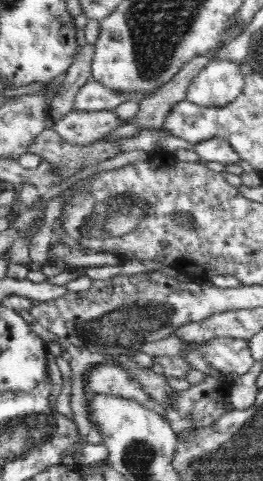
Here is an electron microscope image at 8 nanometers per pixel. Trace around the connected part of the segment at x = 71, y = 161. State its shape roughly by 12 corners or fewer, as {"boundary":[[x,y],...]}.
{"boundary":[[42,130],[27,145],[66,179],[117,154],[115,141],[80,146]]}

